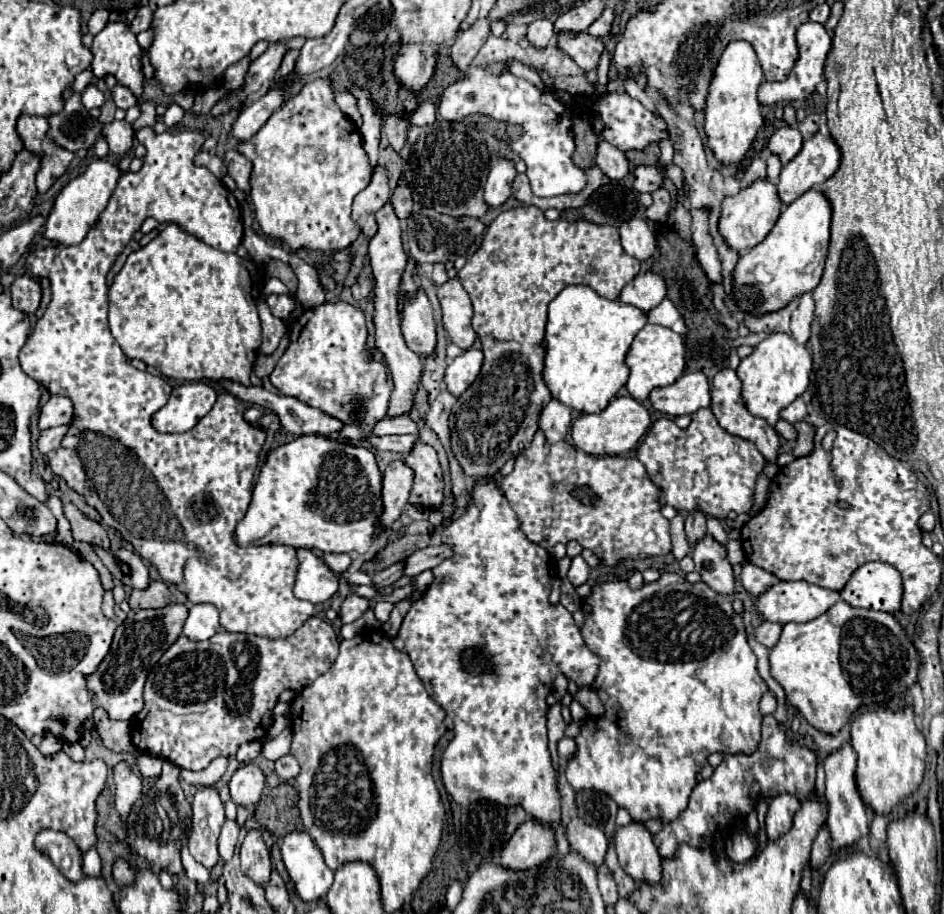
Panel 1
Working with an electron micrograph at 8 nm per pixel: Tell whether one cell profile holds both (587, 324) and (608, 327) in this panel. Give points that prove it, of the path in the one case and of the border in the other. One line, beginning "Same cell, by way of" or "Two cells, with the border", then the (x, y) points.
Same cell, by way of (597, 326)

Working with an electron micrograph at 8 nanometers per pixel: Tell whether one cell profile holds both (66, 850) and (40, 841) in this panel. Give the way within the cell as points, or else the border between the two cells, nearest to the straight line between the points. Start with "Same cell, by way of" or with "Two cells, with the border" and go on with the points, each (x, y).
Same cell, by way of (65, 842)

